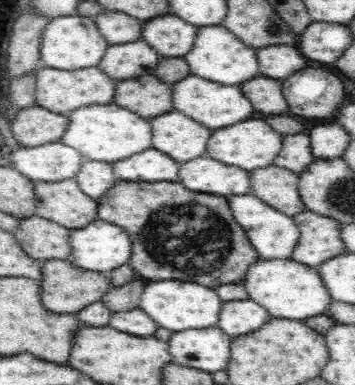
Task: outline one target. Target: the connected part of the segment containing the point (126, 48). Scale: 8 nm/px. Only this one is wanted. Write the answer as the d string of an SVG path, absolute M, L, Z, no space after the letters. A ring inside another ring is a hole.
M144 40L111 45L97 65L113 80L126 80L154 73L160 55Z

